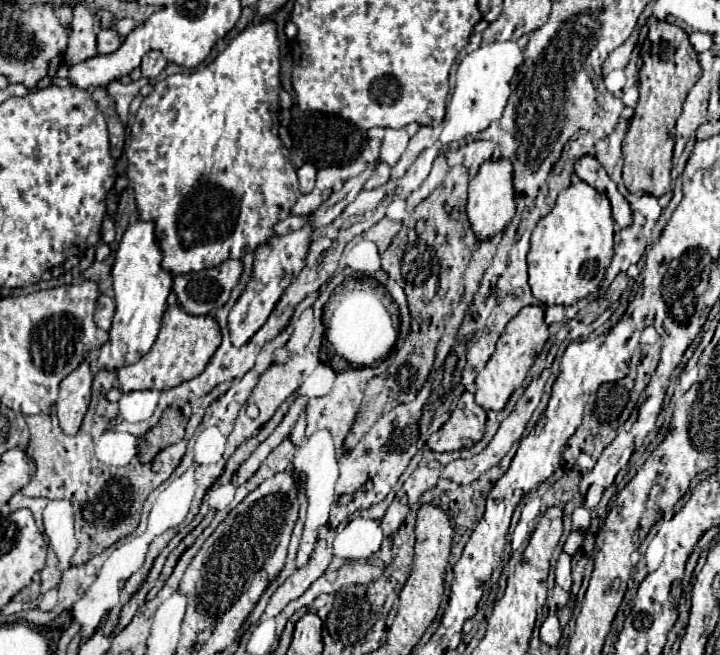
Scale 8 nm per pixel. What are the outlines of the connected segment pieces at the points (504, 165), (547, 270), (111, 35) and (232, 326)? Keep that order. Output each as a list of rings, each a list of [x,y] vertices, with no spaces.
[[[509,158],[487,160],[481,164],[479,172],[469,182],[469,200],[467,214],[473,226],[473,232],[479,240],[487,240],[493,234],[505,230],[515,214],[515,190],[513,190],[513,162]]]
[[[575,178],[569,188],[561,190],[553,210],[539,220],[531,236],[531,250],[527,256],[529,266],[529,286],[533,296],[543,302],[545,306],[571,306],[573,302],[589,296],[603,280],[605,270],[609,268],[613,258],[613,218],[611,218],[611,204],[605,194],[599,194],[587,182]]]
[[[107,28],[107,30],[101,30],[101,32],[97,34],[99,54],[111,54],[111,52],[115,52],[119,46],[121,46],[121,38],[119,38],[119,34],[117,34],[115,28]]]
[[[305,224],[303,228],[299,228],[287,236],[271,236],[267,244],[263,244],[255,250],[251,278],[247,280],[245,290],[241,292],[239,300],[233,304],[233,308],[229,312],[229,332],[231,332],[233,346],[237,346],[237,348],[243,346],[263,328],[263,324],[269,320],[273,308],[277,306],[279,298],[283,296],[285,288],[305,268],[311,242],[313,242],[313,226]]]

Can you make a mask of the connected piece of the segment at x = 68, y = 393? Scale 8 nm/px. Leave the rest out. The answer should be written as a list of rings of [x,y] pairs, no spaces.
[[[83,362],[59,386],[59,400],[55,408],[59,416],[59,426],[69,436],[77,434],[83,422],[83,416],[91,402],[91,382],[93,382],[93,374],[89,362]]]

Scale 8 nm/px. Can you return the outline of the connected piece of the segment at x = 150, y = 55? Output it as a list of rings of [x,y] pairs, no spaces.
[[[151,50],[143,56],[141,72],[145,78],[155,78],[165,68],[165,64],[167,64],[167,60],[163,58],[163,54],[159,50]]]

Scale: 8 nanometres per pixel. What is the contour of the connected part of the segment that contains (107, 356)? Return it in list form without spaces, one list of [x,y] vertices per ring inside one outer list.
[[[137,220],[125,230],[113,264],[113,290],[115,290],[115,318],[109,330],[109,342],[99,350],[99,364],[107,370],[119,370],[121,366],[137,362],[155,342],[161,316],[167,308],[167,296],[171,292],[173,274],[161,266],[163,254],[155,238],[155,222]]]

